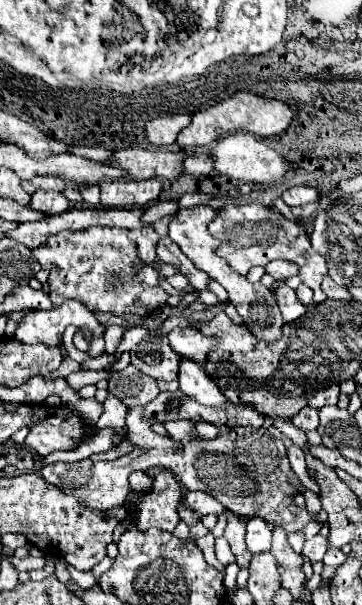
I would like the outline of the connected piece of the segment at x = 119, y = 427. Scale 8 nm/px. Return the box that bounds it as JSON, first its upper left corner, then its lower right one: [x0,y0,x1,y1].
[97,395,125,447]

